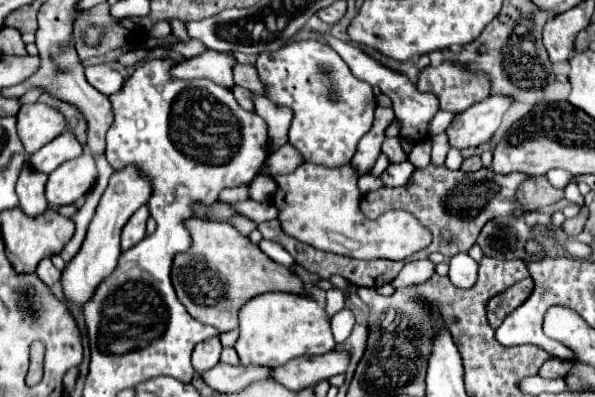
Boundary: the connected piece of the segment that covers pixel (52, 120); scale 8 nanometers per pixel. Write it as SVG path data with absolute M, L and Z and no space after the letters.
M23 105L17 113L17 133L25 151L31 155L65 131L65 119L49 105Z

